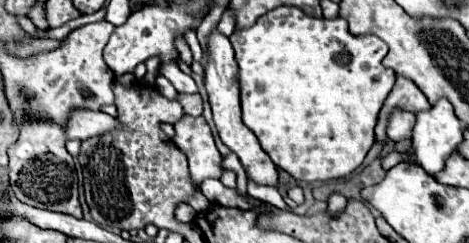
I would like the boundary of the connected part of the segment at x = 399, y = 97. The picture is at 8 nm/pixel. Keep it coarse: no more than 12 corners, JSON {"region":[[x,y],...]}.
{"region":[[397,75],[385,99],[375,137],[387,139],[385,125],[393,109],[411,113],[429,109],[413,81]]}

